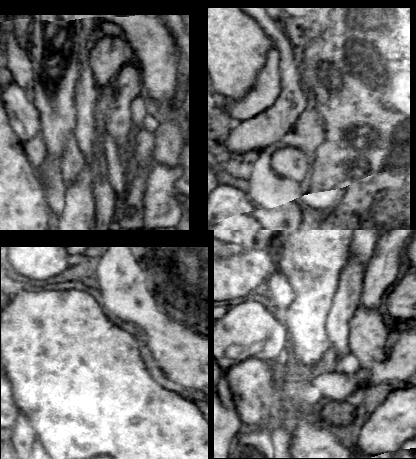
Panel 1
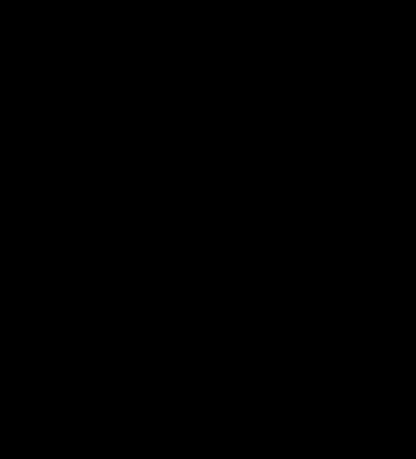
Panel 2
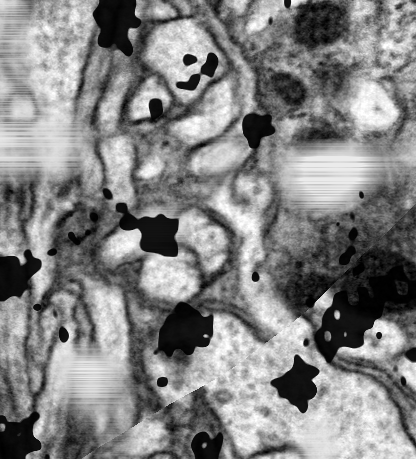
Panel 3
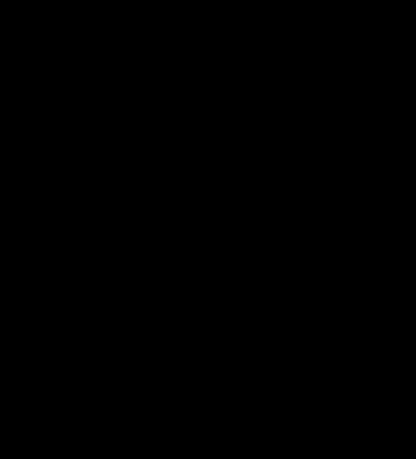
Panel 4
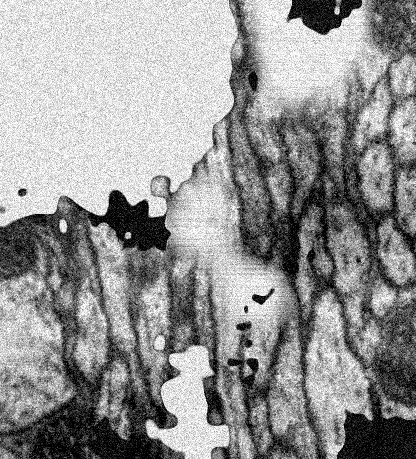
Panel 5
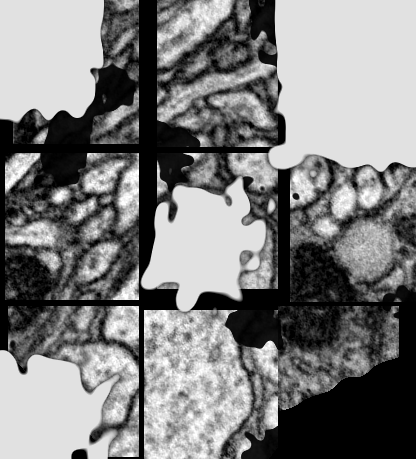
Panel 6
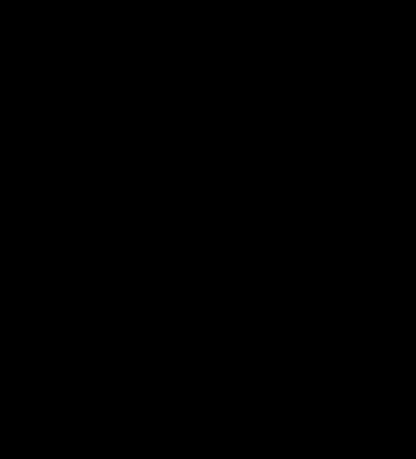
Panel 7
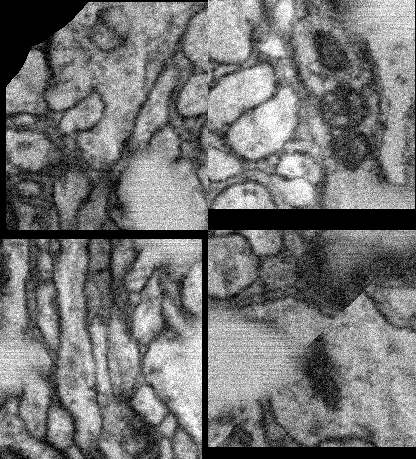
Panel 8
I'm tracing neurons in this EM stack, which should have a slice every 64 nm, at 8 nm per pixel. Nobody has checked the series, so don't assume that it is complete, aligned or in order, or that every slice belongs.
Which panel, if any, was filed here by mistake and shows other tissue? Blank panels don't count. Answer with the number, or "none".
5

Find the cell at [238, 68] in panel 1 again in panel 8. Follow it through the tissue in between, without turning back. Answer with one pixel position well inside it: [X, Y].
[218, 16]

